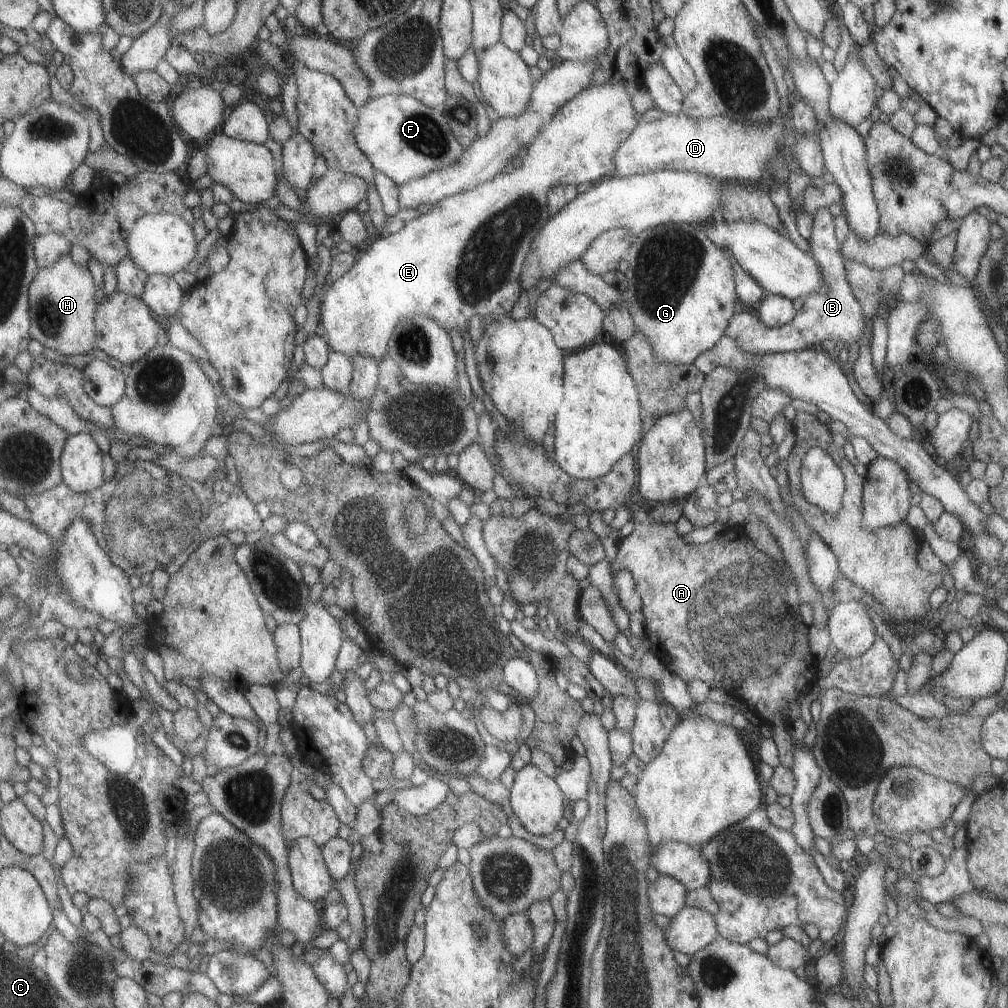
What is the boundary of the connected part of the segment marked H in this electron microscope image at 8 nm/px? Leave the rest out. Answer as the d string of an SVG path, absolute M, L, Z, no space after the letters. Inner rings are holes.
M61 256L53 266L40 268L37 276L29 286L29 310L32 338L43 347L56 350L63 356L79 356L92 354L96 348L96 310L93 276L87 264L79 265L73 262L71 256Z

